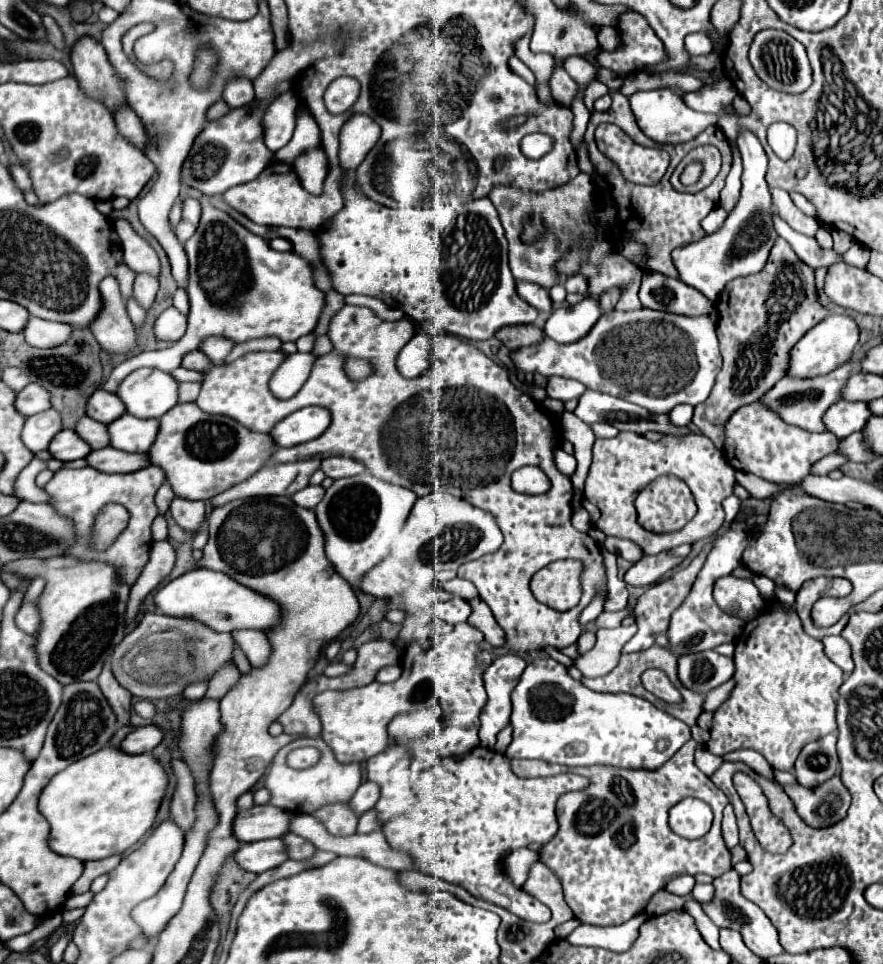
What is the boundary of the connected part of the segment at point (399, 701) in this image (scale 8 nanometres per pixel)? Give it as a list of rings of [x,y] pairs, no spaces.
[[[463,622],[453,628],[453,632],[439,638],[429,650],[415,656],[415,652],[407,652],[401,662],[403,674],[399,680],[391,684],[371,682],[363,688],[343,690],[343,692],[321,692],[313,704],[319,710],[323,724],[323,740],[333,748],[339,762],[363,762],[371,756],[379,754],[387,746],[387,724],[399,712],[415,712],[425,706],[437,706],[437,700],[445,702],[445,710],[453,716],[453,728],[449,732],[449,740],[441,734],[417,738],[411,742],[411,768],[421,772],[437,764],[445,756],[465,754],[477,746],[479,736],[479,712],[487,702],[487,694],[483,688],[483,676],[477,670],[477,652],[483,634],[471,624]]]

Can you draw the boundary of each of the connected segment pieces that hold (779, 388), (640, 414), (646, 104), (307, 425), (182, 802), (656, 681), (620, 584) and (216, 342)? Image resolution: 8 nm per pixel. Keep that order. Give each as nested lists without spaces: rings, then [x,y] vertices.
[[[843,364],[837,370],[825,374],[825,376],[815,376],[815,378],[793,378],[793,376],[785,376],[781,378],[773,390],[767,390],[759,402],[763,402],[767,408],[771,408],[773,412],[779,414],[779,418],[787,424],[799,426],[803,430],[809,432],[825,432],[825,426],[821,422],[821,416],[825,414],[825,410],[841,400],[841,386],[845,384],[845,378],[849,378],[849,370],[851,364]]]
[[[587,390],[581,398],[579,398],[579,406],[575,408],[575,416],[581,418],[583,422],[587,424],[593,424],[593,422],[607,422],[611,426],[615,426],[617,430],[629,430],[629,432],[635,432],[635,434],[645,434],[649,430],[653,432],[661,432],[663,436],[689,436],[691,430],[689,426],[675,426],[671,424],[669,420],[669,414],[653,414],[637,404],[631,404],[627,400],[621,400],[621,398],[615,398],[615,396],[609,396],[609,394],[603,394],[603,392],[595,392],[595,390]]]
[[[669,88],[636,92],[629,98],[629,102],[641,132],[659,144],[681,144],[685,140],[695,138],[701,130],[717,124],[717,120],[719,120],[719,116],[715,116],[715,114],[701,114],[701,112],[691,110],[681,100],[681,96]]]
[[[307,406],[277,422],[269,432],[269,436],[273,438],[275,446],[289,448],[317,438],[321,432],[327,430],[329,424],[331,424],[331,416],[325,408]]]
[[[171,760],[171,770],[177,780],[175,794],[171,800],[171,818],[187,832],[195,820],[193,804],[195,804],[195,786],[193,778],[189,774],[189,768],[185,766],[183,760]]]
[[[647,670],[643,674],[643,686],[651,694],[655,694],[657,698],[661,698],[661,700],[667,703],[679,703],[682,701],[682,697],[677,688],[669,682],[669,678],[661,670]]]
[[[601,547],[601,551],[603,552],[608,578],[607,596],[605,596],[603,610],[605,612],[617,612],[617,610],[623,610],[627,606],[627,598],[629,598],[627,584],[623,580],[619,580],[617,576],[617,556],[607,552],[603,547]]]
[[[209,337],[201,342],[201,350],[209,356],[213,364],[223,364],[225,356],[231,352],[234,343],[225,337]]]

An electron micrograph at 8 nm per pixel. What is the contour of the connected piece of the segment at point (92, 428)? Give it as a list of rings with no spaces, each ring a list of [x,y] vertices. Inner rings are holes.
[[[83,416],[83,418],[77,422],[75,432],[77,432],[93,450],[99,450],[99,448],[109,446],[109,434],[107,434],[107,430],[105,430],[105,424],[95,422],[95,420],[89,418],[89,416]]]

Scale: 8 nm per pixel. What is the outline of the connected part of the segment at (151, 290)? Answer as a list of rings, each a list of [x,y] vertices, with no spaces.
[[[137,274],[135,286],[133,286],[133,298],[137,300],[137,304],[143,310],[149,310],[153,306],[157,290],[159,290],[159,280],[157,278],[153,278],[149,274]]]

